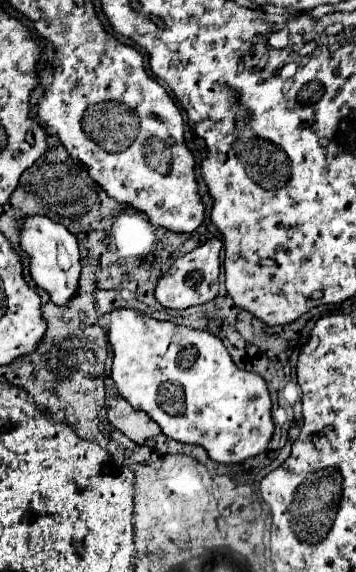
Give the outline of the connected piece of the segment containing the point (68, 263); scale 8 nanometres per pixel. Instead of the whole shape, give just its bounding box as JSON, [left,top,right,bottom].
[19,216,81,304]

